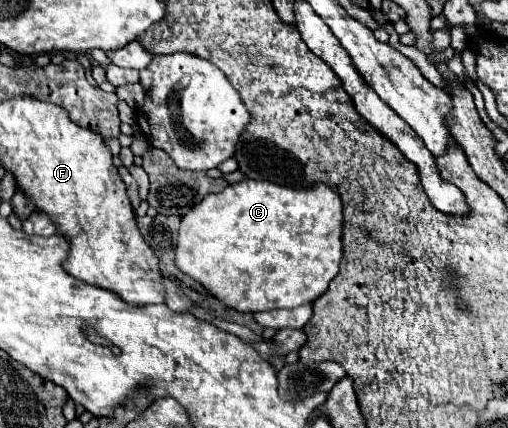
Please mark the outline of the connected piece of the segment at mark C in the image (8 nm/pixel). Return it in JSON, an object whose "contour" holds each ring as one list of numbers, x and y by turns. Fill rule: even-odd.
{"contour":[[243,179,227,185,219,193,207,195,181,217,175,265,235,311,257,313,269,309,295,309,321,297,329,281,339,273,339,261,343,257,341,227,341,199,327,185,289,189,271,181]]}

